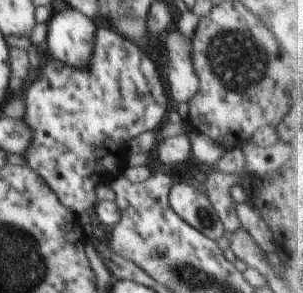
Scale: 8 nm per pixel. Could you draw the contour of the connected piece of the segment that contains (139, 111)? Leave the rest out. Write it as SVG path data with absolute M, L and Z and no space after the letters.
M98 27L94 52L86 69L71 69L65 64L61 65L59 60L45 59L47 65L41 69L41 77L31 87L27 87L25 93L25 121L31 125L35 139L23 157L26 165L46 181L61 203L78 216L92 209L99 201L95 190L97 186L111 184L117 176L124 175L130 155L127 141L144 131L159 129L167 117L167 95L157 67L148 54L111 29Z

